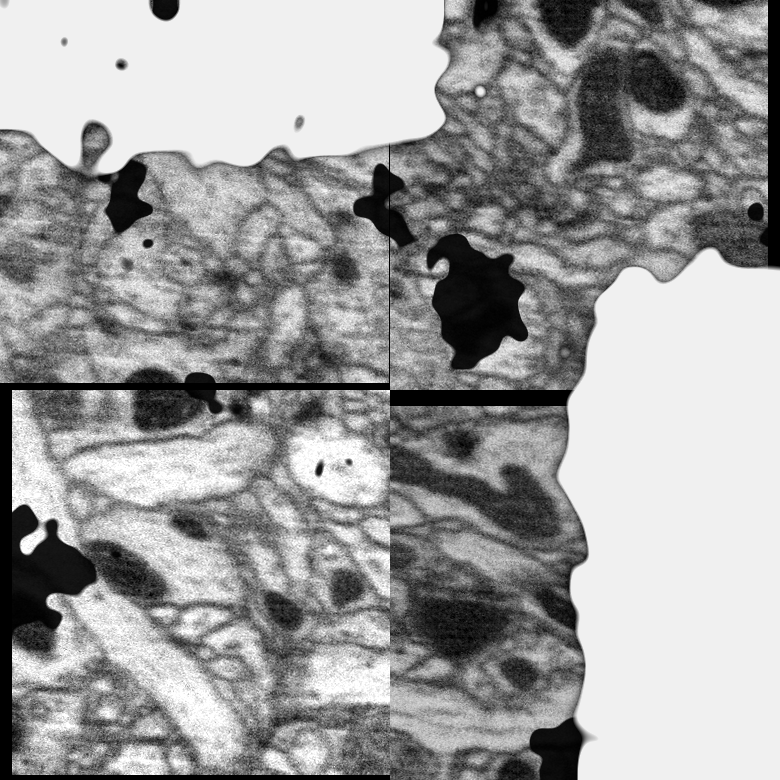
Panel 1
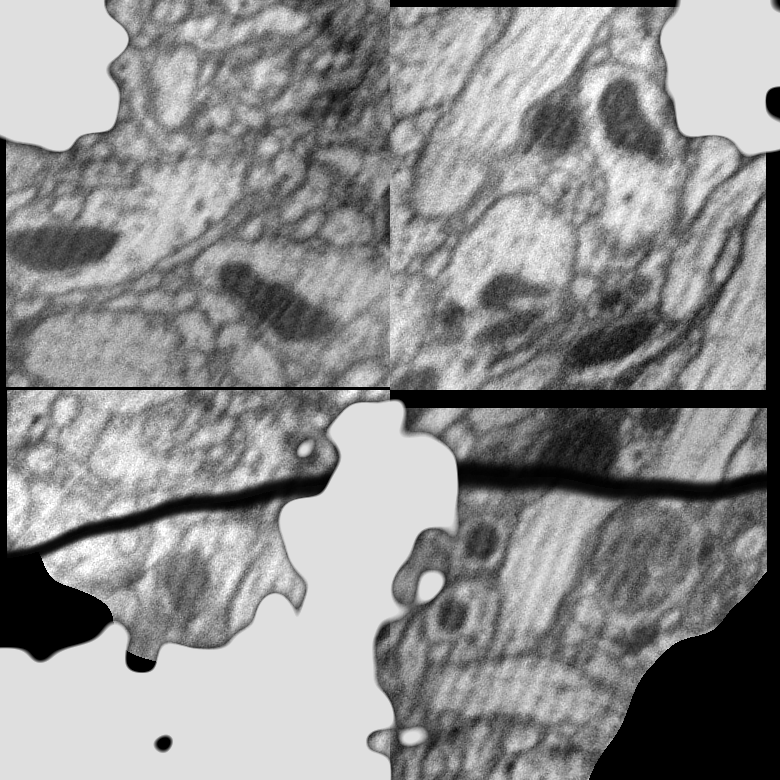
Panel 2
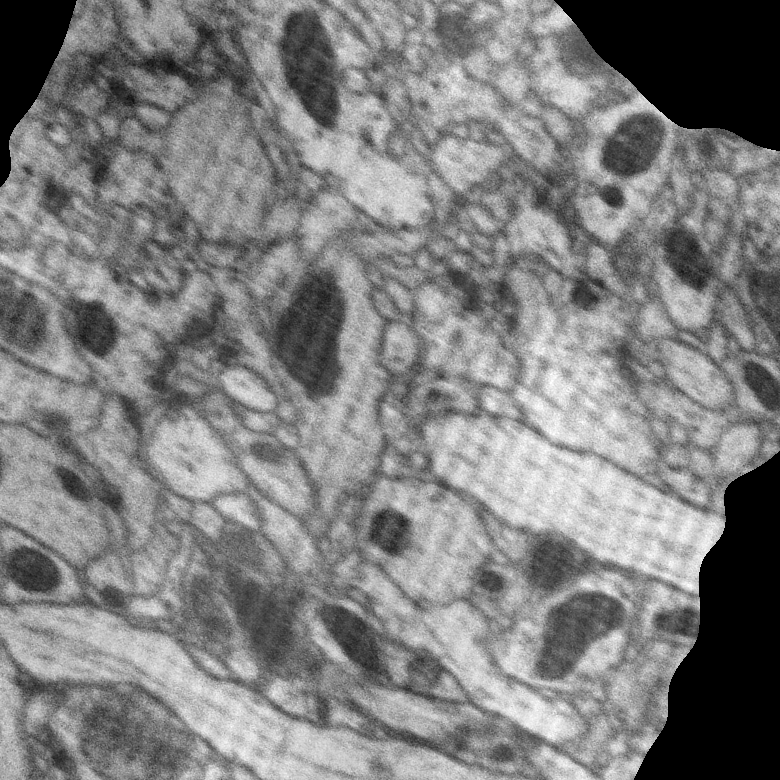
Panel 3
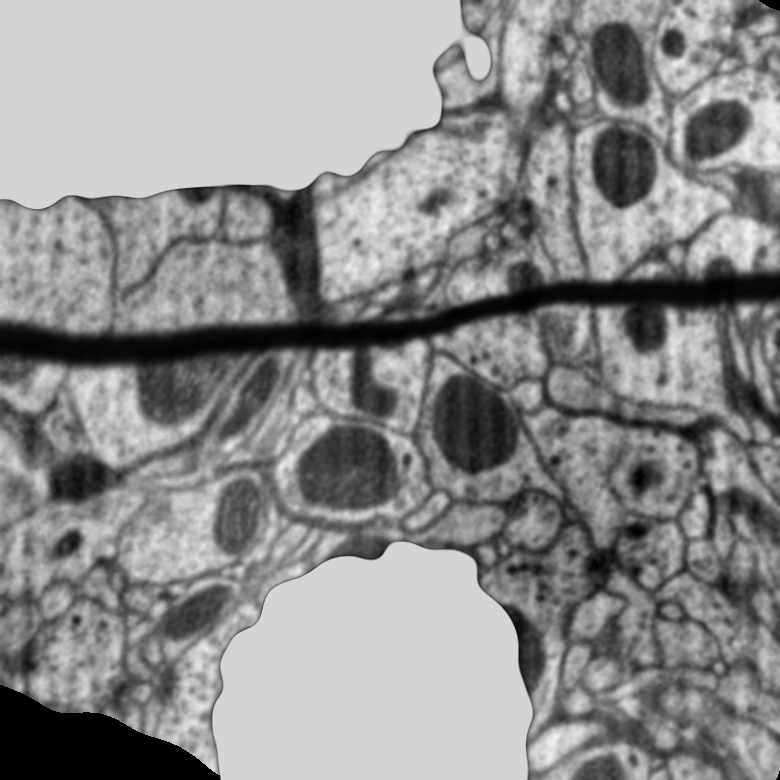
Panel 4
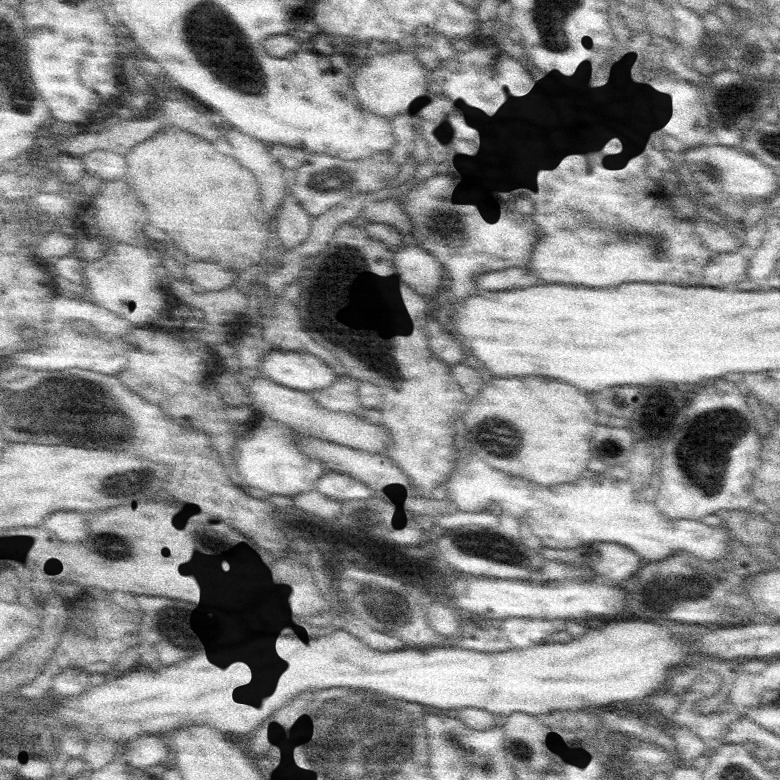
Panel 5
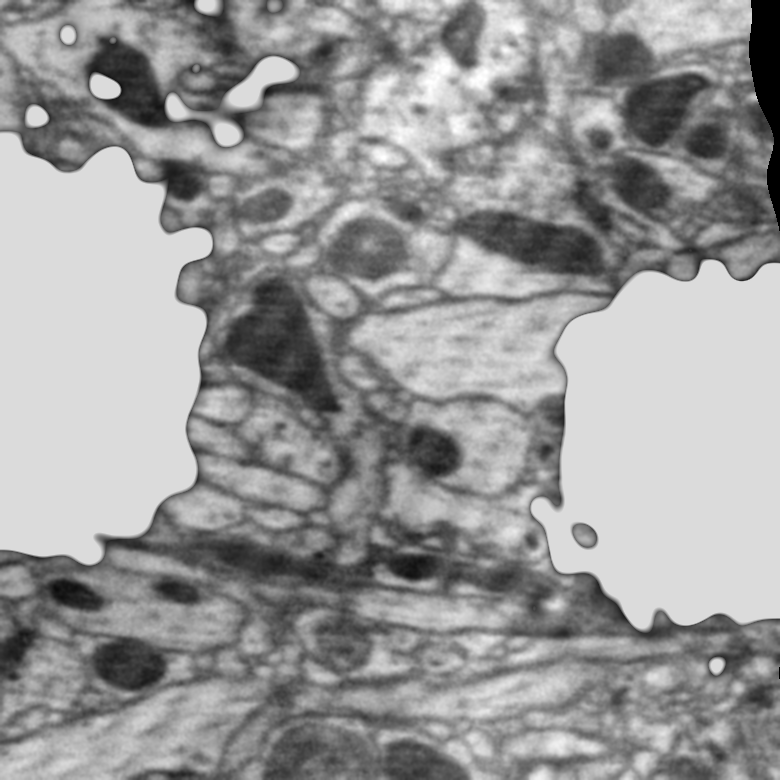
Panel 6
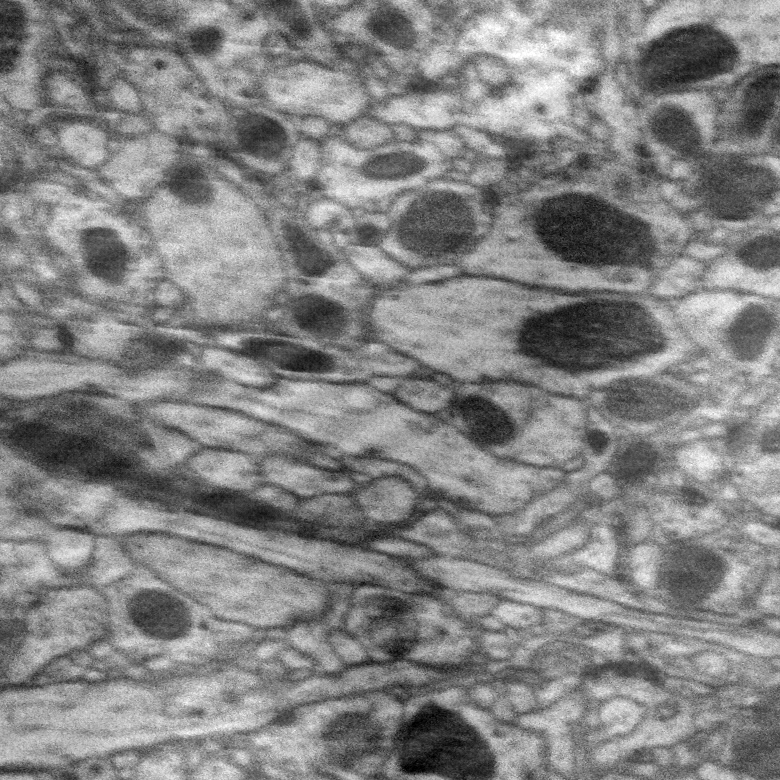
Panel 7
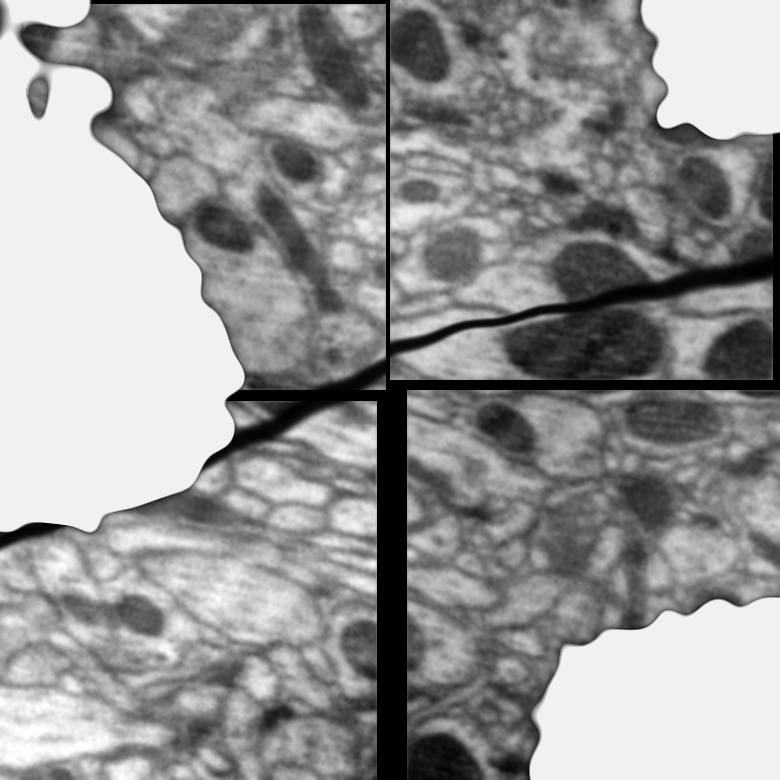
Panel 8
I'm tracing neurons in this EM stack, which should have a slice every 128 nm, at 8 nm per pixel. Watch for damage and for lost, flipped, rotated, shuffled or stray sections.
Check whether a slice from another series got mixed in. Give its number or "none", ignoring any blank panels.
4

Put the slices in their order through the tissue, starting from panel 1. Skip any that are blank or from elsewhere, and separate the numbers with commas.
1, 2, 3, 5, 6, 7, 8

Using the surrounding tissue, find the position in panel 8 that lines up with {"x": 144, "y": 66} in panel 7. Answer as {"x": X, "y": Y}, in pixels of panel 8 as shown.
{"x": 178, "y": 89}

